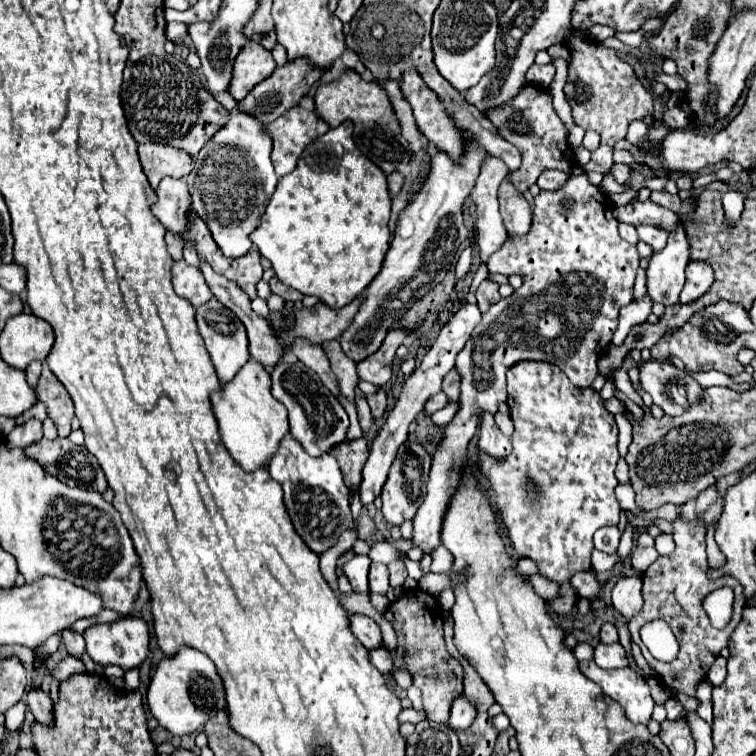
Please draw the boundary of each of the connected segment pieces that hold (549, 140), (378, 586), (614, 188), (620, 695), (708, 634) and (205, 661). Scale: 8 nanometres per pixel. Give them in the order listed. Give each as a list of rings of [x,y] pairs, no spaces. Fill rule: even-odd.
[[[527,84],[507,104],[489,108],[487,112],[489,112],[487,116],[493,122],[493,126],[497,128],[497,132],[501,132],[501,136],[505,136],[505,140],[509,140],[511,144],[515,144],[521,150],[521,156],[523,156],[521,166],[515,172],[507,174],[507,180],[515,186],[515,190],[519,194],[525,194],[529,190],[529,186],[533,186],[537,182],[539,174],[547,168],[557,168],[567,174],[573,170],[575,154],[567,142],[567,128],[557,118],[555,110],[551,106],[551,92],[547,88]]]
[[[371,564],[369,568],[369,586],[371,592],[385,594],[389,590],[389,576],[387,576],[387,566],[385,564]]]
[[[607,173],[603,176],[603,179],[602,179],[599,187],[607,195],[612,195],[613,193],[623,193],[628,190],[627,187],[617,184],[617,182],[615,182],[615,179],[613,178],[612,174],[609,174],[609,173]]]
[[[581,662],[579,668],[583,676],[601,686],[605,696],[623,706],[627,720],[631,720],[633,724],[647,724],[651,720],[655,702],[649,694],[649,686],[635,670],[603,670],[595,662]]]
[[[717,484],[709,486],[697,498],[691,498],[685,504],[679,506],[679,516],[671,522],[673,540],[675,540],[677,546],[675,546],[673,554],[659,556],[645,570],[645,574],[643,574],[645,606],[629,624],[631,640],[635,644],[639,644],[645,660],[649,662],[651,668],[657,670],[657,674],[663,680],[663,684],[667,686],[667,690],[685,692],[687,696],[695,694],[693,688],[697,686],[699,680],[703,680],[707,676],[709,666],[719,656],[719,652],[727,646],[727,640],[729,640],[731,632],[737,628],[737,624],[741,622],[742,611],[745,608],[745,594],[743,594],[742,585],[737,580],[733,580],[729,576],[717,578],[717,580],[709,578],[709,562],[707,562],[707,556],[705,556],[705,534],[707,534],[707,528],[711,524],[719,522],[721,512],[723,512],[723,496],[719,494]],[[724,586],[731,587],[734,591],[733,618],[723,630],[715,630],[709,622],[709,616],[703,610],[703,598],[709,592]],[[655,618],[663,618],[665,622],[669,622],[669,626],[671,626],[671,630],[673,630],[673,634],[679,642],[679,654],[673,662],[661,662],[657,658],[653,658],[647,650],[647,646],[639,638],[641,626],[649,620],[655,620]]]
[[[183,646],[175,656],[165,656],[151,676],[147,704],[157,722],[175,736],[203,730],[203,724],[225,708],[225,688],[215,664],[203,652]]]

